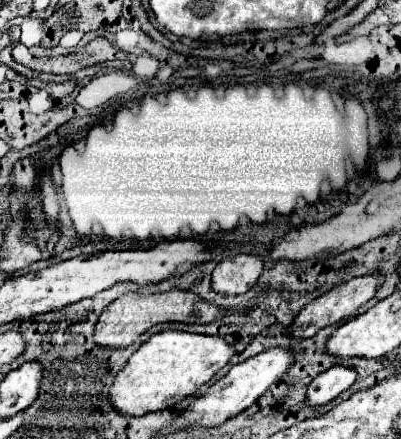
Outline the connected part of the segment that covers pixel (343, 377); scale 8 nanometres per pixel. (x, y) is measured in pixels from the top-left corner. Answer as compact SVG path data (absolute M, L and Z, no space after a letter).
M332 367L324 373L320 373L310 385L306 393L306 405L308 407L322 407L336 399L342 391L346 391L356 381L356 371L346 367Z

